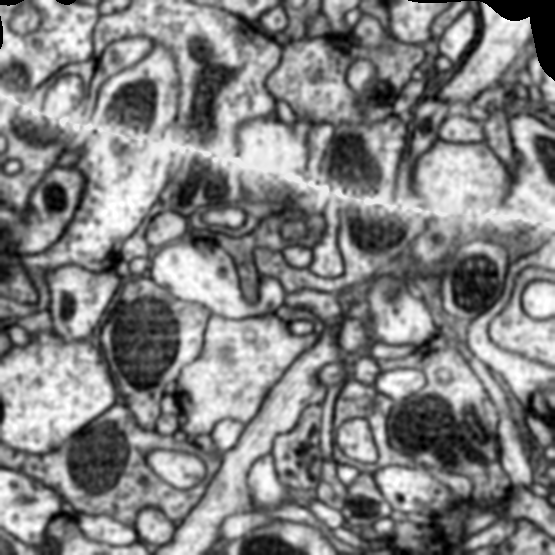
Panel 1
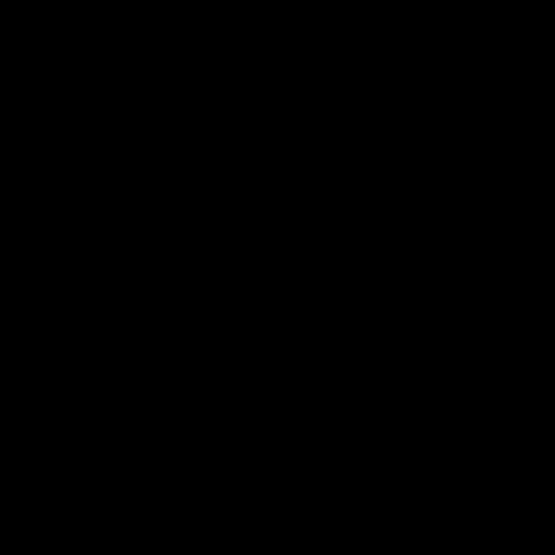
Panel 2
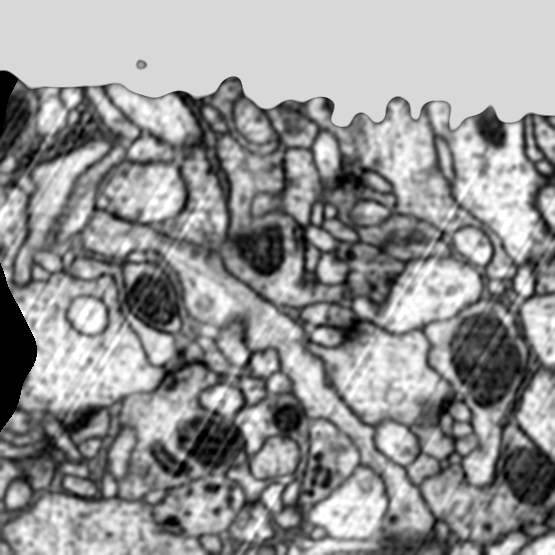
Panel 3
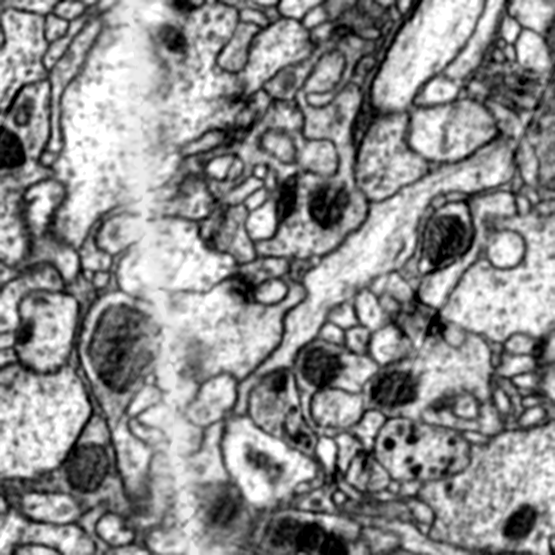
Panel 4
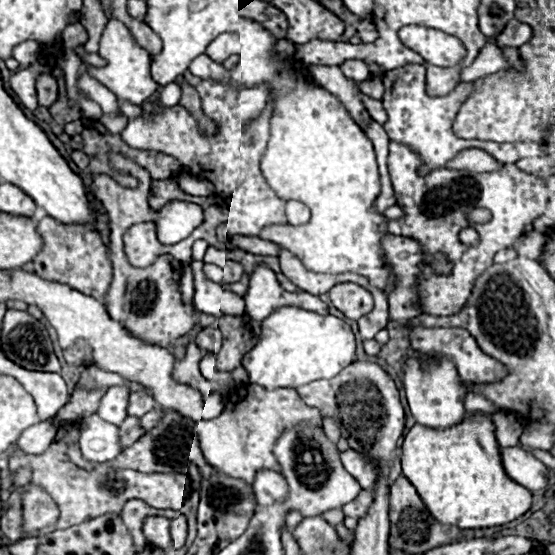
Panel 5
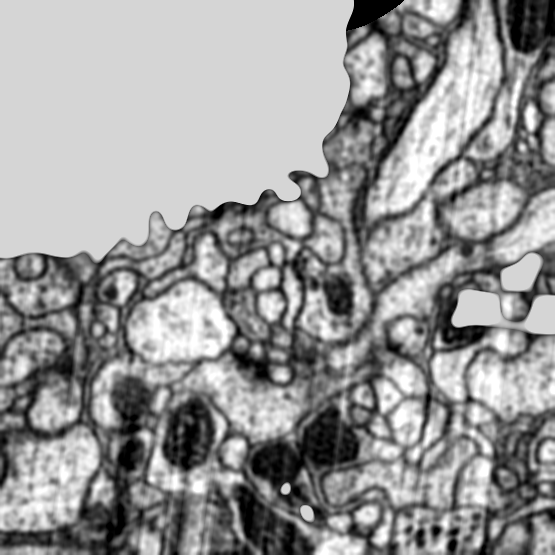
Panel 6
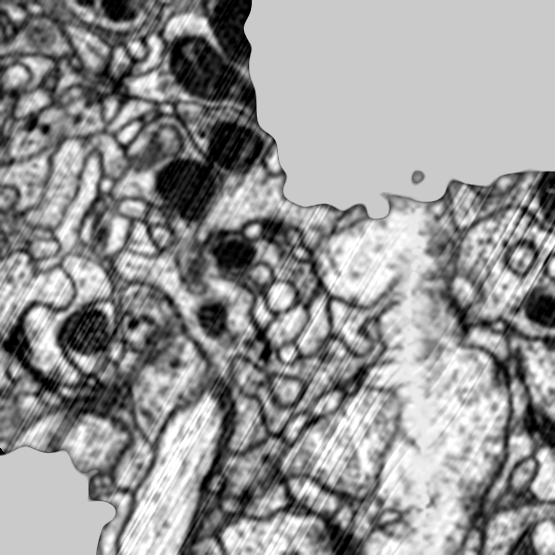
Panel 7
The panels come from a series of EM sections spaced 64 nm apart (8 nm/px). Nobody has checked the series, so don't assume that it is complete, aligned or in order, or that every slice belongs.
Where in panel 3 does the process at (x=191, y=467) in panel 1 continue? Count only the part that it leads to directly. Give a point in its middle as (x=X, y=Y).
(x=479, y=352)

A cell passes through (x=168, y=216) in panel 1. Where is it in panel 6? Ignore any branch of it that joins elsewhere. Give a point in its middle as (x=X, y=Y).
(x=118, y=287)

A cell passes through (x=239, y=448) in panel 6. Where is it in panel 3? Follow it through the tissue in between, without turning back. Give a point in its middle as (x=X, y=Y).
(x=397, y=443)

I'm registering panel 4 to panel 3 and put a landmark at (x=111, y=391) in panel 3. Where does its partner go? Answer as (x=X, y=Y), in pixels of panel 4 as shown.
(x=492, y=326)

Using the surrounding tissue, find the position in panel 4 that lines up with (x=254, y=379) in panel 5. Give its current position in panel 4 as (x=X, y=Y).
(x=219, y=276)

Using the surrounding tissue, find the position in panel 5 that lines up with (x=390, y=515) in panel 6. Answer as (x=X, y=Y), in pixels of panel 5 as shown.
(x=126, y=528)

